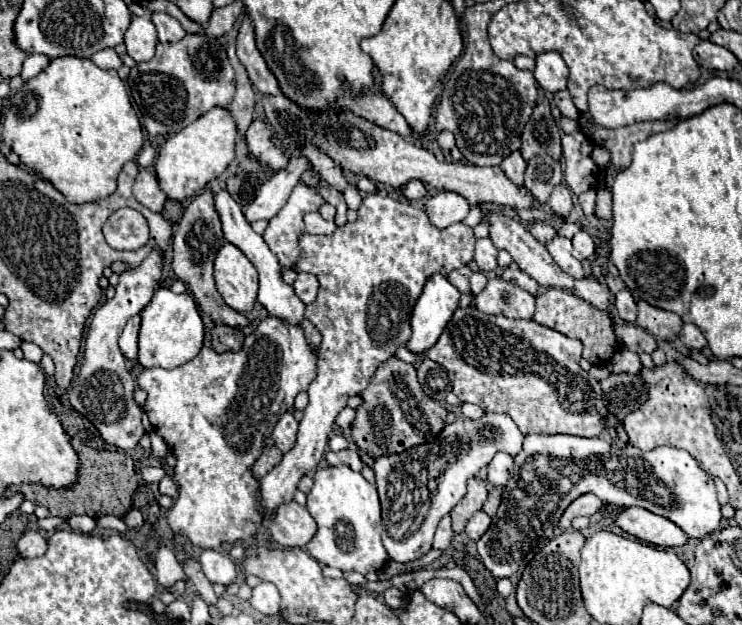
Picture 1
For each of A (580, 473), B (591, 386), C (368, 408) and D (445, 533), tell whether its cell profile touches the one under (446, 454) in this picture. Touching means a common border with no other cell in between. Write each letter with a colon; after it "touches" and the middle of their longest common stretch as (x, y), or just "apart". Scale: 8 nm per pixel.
A: touches (522, 446)
B: touches (510, 418)
C: touches (414, 447)
D: touches (436, 526)

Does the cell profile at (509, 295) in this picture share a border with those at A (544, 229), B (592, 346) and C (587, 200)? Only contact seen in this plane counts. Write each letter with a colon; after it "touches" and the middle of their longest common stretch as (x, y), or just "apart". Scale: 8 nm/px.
A: apart
B: touches (534, 307)
C: apart

